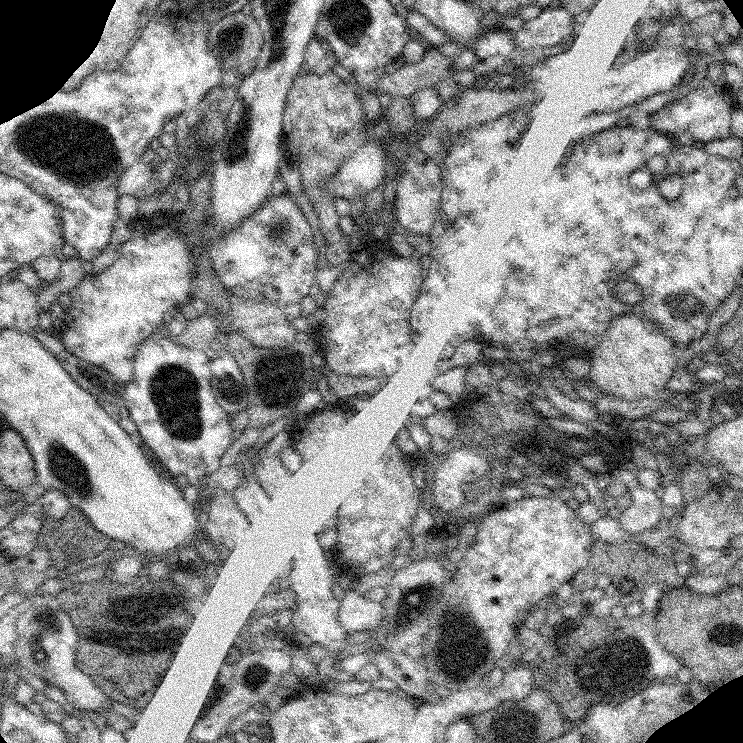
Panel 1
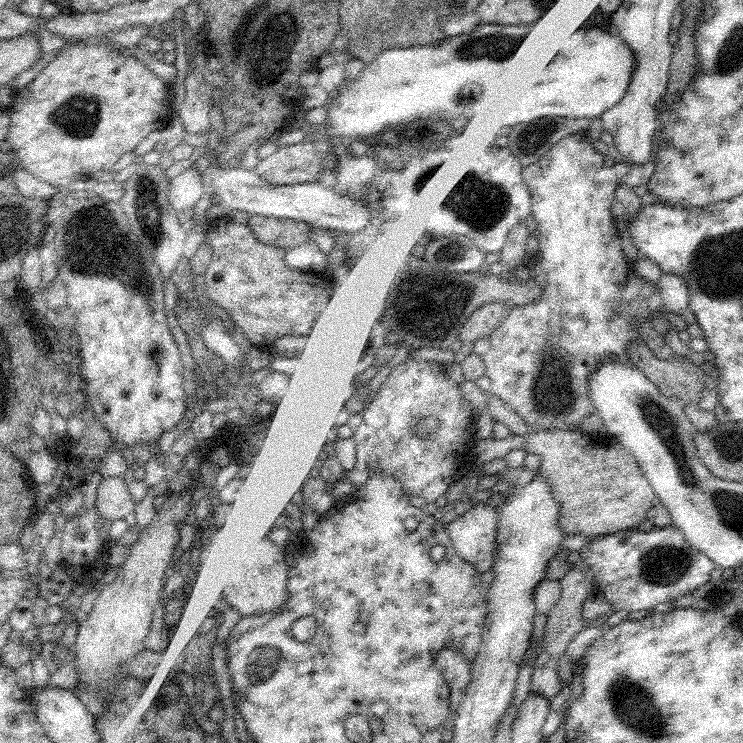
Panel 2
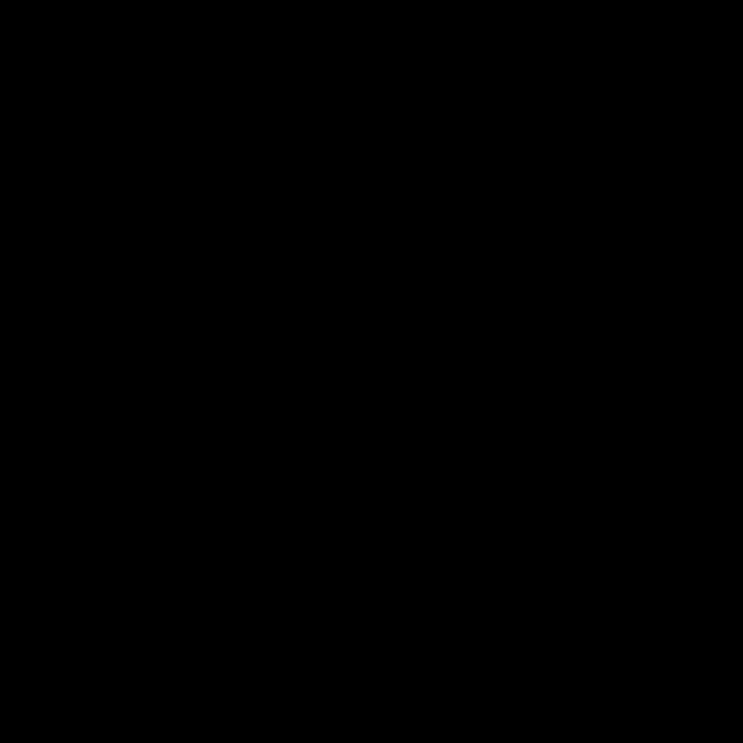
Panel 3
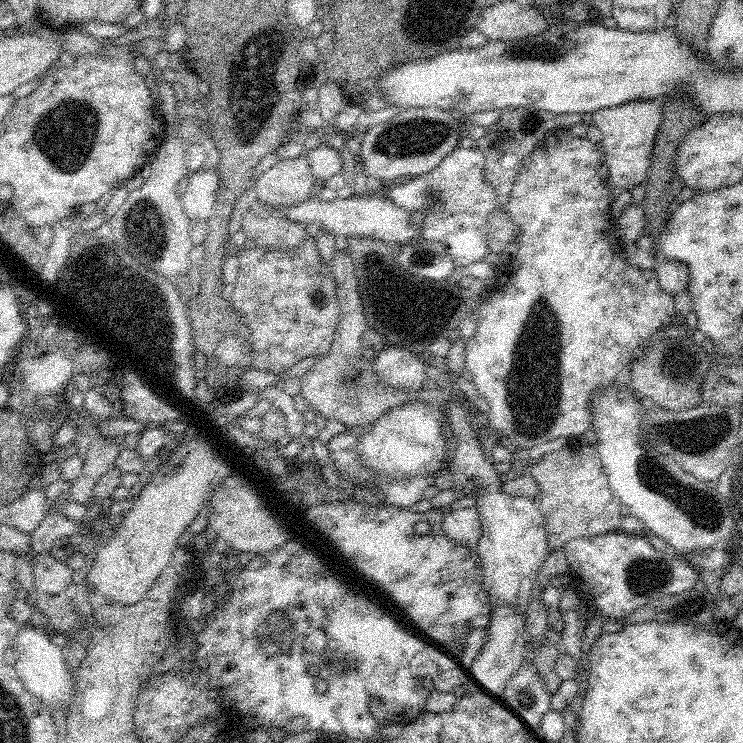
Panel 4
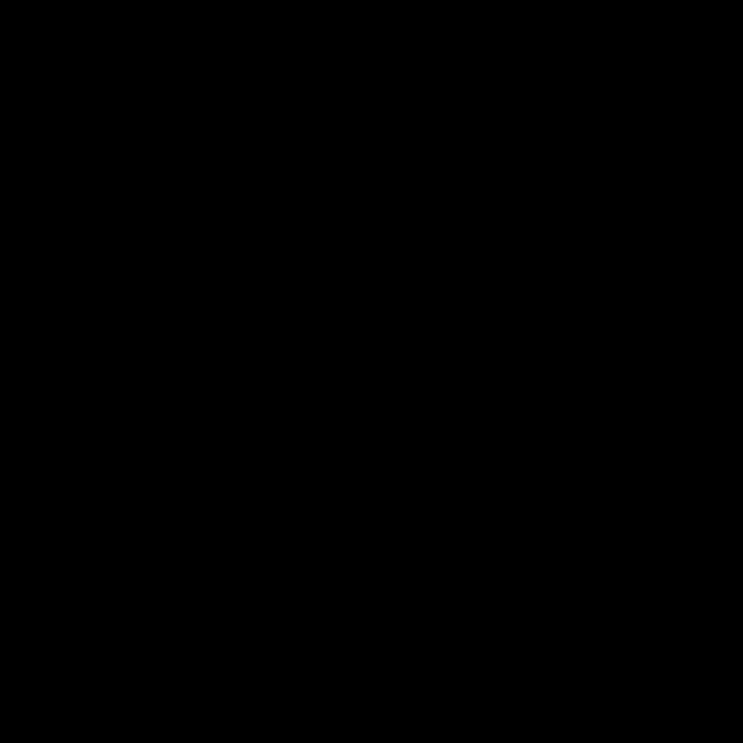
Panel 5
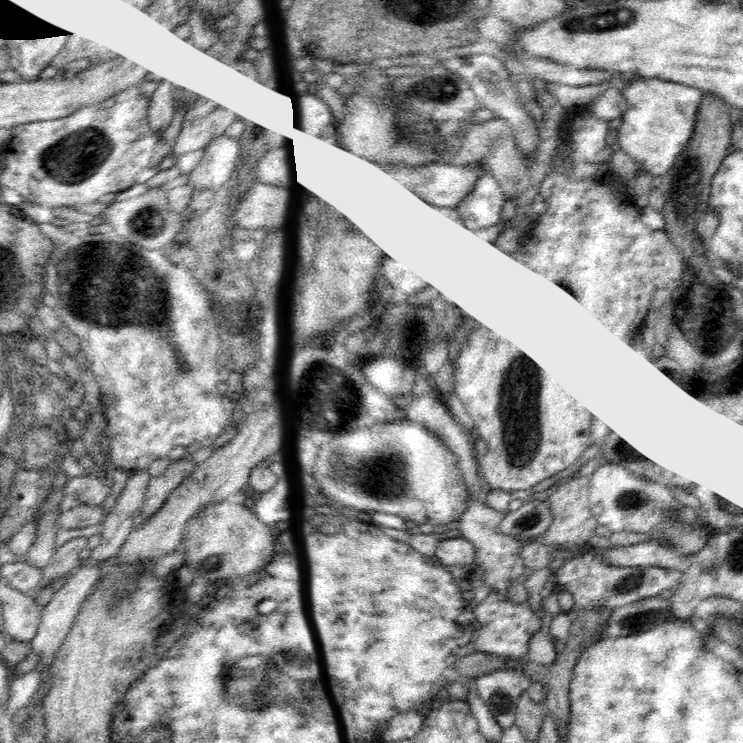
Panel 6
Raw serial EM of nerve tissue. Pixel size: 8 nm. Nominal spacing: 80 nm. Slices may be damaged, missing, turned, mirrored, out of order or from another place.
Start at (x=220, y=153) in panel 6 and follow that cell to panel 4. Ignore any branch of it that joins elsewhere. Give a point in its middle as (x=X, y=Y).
(x=199, y=199)

